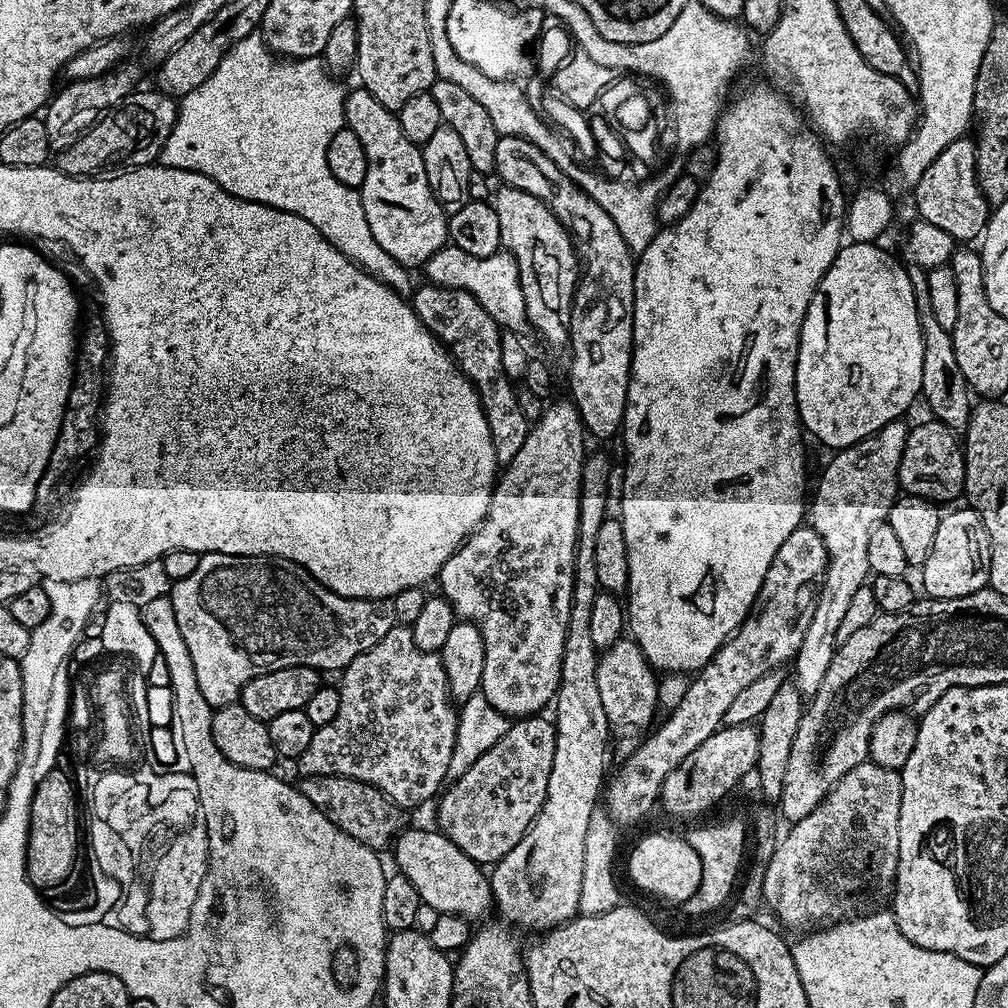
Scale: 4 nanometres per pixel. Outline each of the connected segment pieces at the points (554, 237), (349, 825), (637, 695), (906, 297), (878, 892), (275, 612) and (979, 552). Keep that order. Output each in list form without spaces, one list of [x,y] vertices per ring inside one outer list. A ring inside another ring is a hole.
[[[506,183],[495,189],[490,203],[498,214],[498,230],[500,231],[500,243],[507,251],[511,252],[522,282],[522,294],[526,302],[526,314],[529,325],[548,344],[560,348],[569,343],[568,325],[572,318],[572,302],[578,287],[578,252],[574,247],[574,241],[569,229],[564,227],[556,216],[556,213],[544,205],[543,200],[534,198],[534,194],[526,194],[526,190],[518,190]]]
[[[306,776],[299,781],[300,793],[338,830],[350,834],[358,842],[362,842],[367,848],[381,850],[380,848],[391,849],[394,841],[406,827],[405,809],[400,808],[381,788],[375,788],[373,784],[367,784],[354,778],[345,776]]]
[[[621,638],[599,653],[598,694],[602,697],[602,710],[606,710],[609,725],[629,724],[644,728],[658,713],[658,676],[642,650],[631,638]]]
[[[848,242],[840,249],[840,253],[834,258],[834,262],[826,270],[826,274],[820,279],[816,287],[814,298],[806,310],[806,318],[802,322],[800,331],[800,349],[798,350],[798,362],[796,363],[796,408],[800,412],[800,423],[808,428],[831,450],[849,448],[851,444],[857,444],[867,436],[875,434],[879,428],[886,426],[891,420],[901,419],[904,411],[911,406],[921,395],[922,386],[922,330],[918,322],[918,310],[914,298],[914,286],[910,286],[908,268],[900,265],[888,252],[880,249],[879,243],[858,244]]]
[[[865,762],[854,766],[850,774],[842,777],[834,790],[826,797],[817,808],[812,810],[806,818],[795,821],[788,833],[783,833],[782,839],[777,843],[774,850],[774,858],[770,858],[770,866],[766,866],[766,878],[764,879],[764,902],[765,905],[785,924],[788,928],[804,928],[800,930],[819,930],[825,926],[839,924],[842,920],[850,920],[863,916],[889,899],[894,891],[896,883],[896,871],[898,870],[898,818],[902,810],[902,782],[900,773],[895,768],[878,766],[871,762]]]
[[[205,552],[201,555],[198,566],[186,578],[175,581],[172,585],[170,599],[174,606],[174,618],[178,622],[178,630],[182,630],[182,642],[186,642],[186,650],[190,650],[190,662],[194,662],[194,674],[198,678],[198,690],[202,690],[202,698],[211,708],[218,709],[227,704],[235,704],[240,699],[246,682],[258,678],[258,674],[266,674],[270,670],[282,670],[286,666],[310,666],[327,674],[335,670],[342,670],[358,654],[370,650],[374,642],[386,638],[392,628],[397,627],[396,615],[391,599],[386,600],[355,600],[334,594],[326,586],[316,581],[300,564],[284,560],[281,556],[231,556],[217,552]]]
[[[971,506],[963,507],[953,512],[945,511],[938,522],[938,534],[934,538],[934,547],[930,549],[930,558],[926,558],[922,565],[925,597],[934,600],[962,598],[989,587],[992,557],[990,534],[980,515]]]

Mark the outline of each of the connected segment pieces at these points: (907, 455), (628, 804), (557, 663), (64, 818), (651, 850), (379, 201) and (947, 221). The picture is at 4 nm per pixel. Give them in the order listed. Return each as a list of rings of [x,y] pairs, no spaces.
[[[927,418],[921,424],[912,424],[908,429],[906,446],[898,462],[896,479],[907,495],[923,500],[961,499],[964,490],[964,449],[957,433],[938,419]]]
[[[811,526],[796,528],[794,534],[790,534],[790,538],[782,542],[782,546],[778,546],[778,554],[774,554],[774,562],[770,562],[770,570],[766,570],[766,578],[760,587],[760,596],[756,599],[754,611],[716,652],[714,659],[691,677],[686,695],[681,698],[676,708],[671,709],[670,718],[625,760],[613,780],[611,777],[607,783],[604,792],[606,811],[619,827],[630,826],[649,814],[659,801],[661,786],[669,776],[670,770],[676,769],[679,762],[692,754],[698,746],[702,746],[706,738],[720,731],[726,718],[726,710],[746,686],[761,679],[767,672],[784,666],[787,660],[788,663],[795,661],[796,651],[800,649],[802,640],[806,638],[806,628],[810,626],[810,618],[814,618],[816,598],[827,568],[826,546]]]
[[[553,399],[543,409],[540,419],[529,427],[526,442],[522,442],[522,450],[518,450],[518,454],[514,454],[512,461],[499,473],[492,489],[492,497],[490,498],[486,518],[476,527],[475,532],[465,540],[463,546],[445,562],[438,577],[439,591],[451,602],[457,617],[469,624],[476,624],[482,634],[482,640],[486,646],[486,666],[482,670],[482,678],[484,679],[482,695],[503,716],[509,718],[523,718],[543,713],[545,711],[544,707],[547,704],[549,707],[555,701],[556,691],[560,685],[560,675],[562,674],[564,647],[566,646],[568,623],[570,622],[570,606],[574,598],[574,554],[576,553],[576,539],[578,539],[580,483],[582,482],[582,470],[586,459],[586,451],[584,452],[586,429],[584,421],[580,418],[580,411],[576,409],[571,399],[555,400]]]
[[[52,768],[36,786],[32,796],[32,821],[28,827],[28,880],[34,886],[54,886],[66,874],[72,858],[70,838],[70,780],[64,771]]]
[[[656,832],[653,836],[642,837],[633,846],[628,856],[628,876],[642,891],[661,896],[676,906],[683,906],[698,890],[702,880],[702,861],[698,851],[690,846],[683,835],[667,836],[664,832]]]
[[[363,86],[345,95],[344,122],[358,134],[358,142],[366,150],[366,178],[358,191],[366,222],[370,222],[370,234],[390,258],[409,270],[419,269],[449,243],[448,216],[430,190],[421,145],[402,134],[396,112],[382,106]]]
[[[961,138],[950,142],[934,162],[926,169],[926,174],[918,182],[914,193],[916,199],[916,216],[925,222],[938,226],[939,229],[950,234],[956,242],[972,242],[972,239],[983,237],[984,227],[988,225],[990,205],[988,199],[982,194],[982,190],[976,181],[976,141],[972,138]]]

